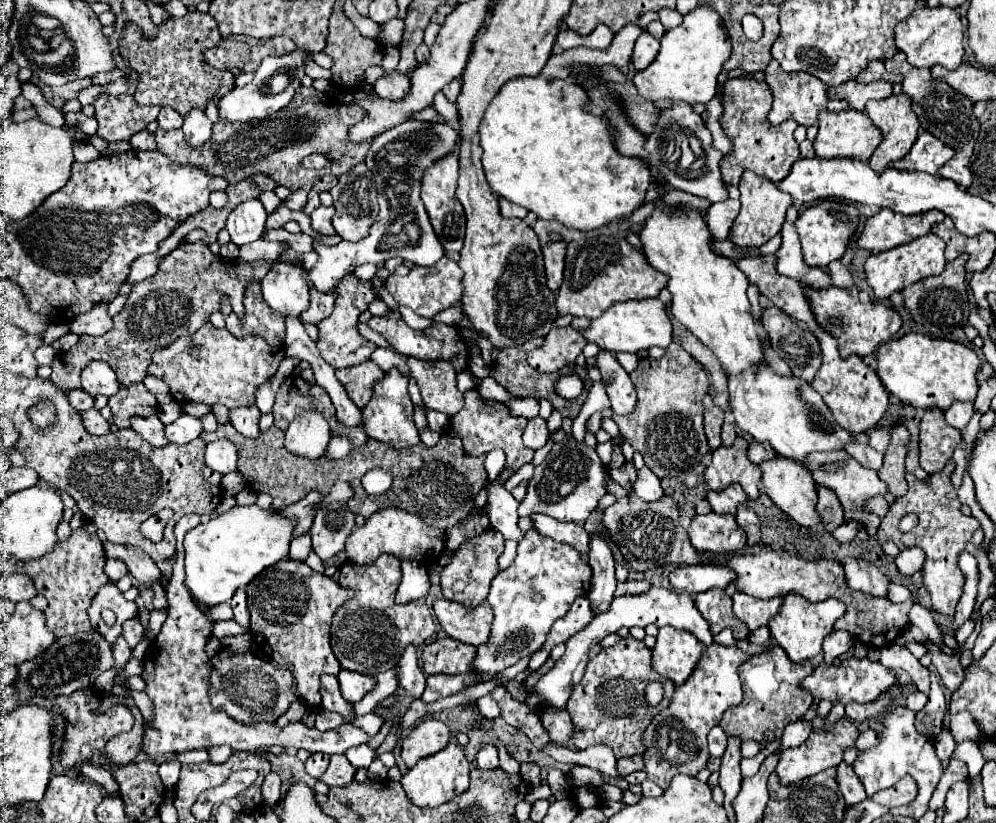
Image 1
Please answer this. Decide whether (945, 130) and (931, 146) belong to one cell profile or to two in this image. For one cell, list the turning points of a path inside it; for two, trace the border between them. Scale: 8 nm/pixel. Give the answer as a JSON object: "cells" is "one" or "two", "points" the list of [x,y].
{"cells":"two","points":[[921,130],[928,131],[954,151],[952,159],[939,169],[938,176]]}

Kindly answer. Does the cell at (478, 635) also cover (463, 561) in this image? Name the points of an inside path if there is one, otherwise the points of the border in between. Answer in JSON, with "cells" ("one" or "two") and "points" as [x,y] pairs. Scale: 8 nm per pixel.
{"cells":"two","points":[[443,598],[449,601],[456,601],[461,605],[465,605],[465,607],[478,607],[486,600]]}

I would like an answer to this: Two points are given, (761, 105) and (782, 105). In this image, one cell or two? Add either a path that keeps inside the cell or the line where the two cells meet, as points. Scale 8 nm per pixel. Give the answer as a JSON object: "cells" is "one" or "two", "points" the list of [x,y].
{"cells":"two","points":[[765,80],[773,96],[771,111],[769,111],[767,119],[773,126],[777,126],[788,119],[793,119],[799,125]]}

